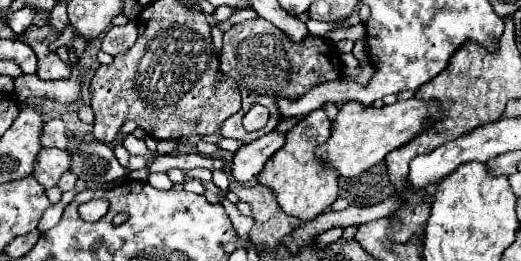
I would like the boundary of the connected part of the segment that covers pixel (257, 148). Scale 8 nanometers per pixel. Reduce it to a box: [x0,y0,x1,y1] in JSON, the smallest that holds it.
[229,133,285,183]

